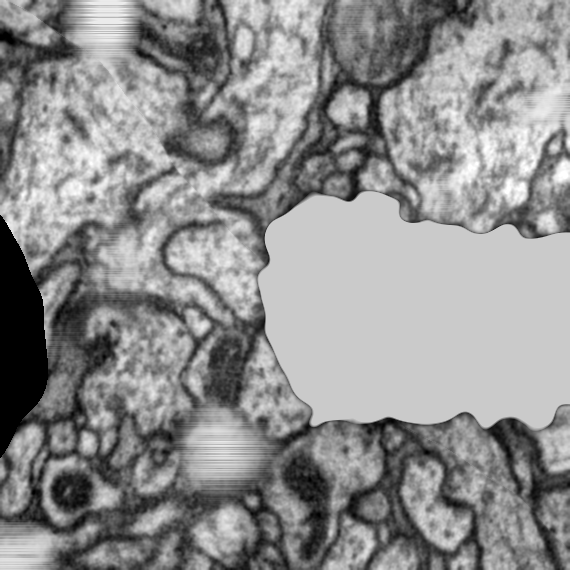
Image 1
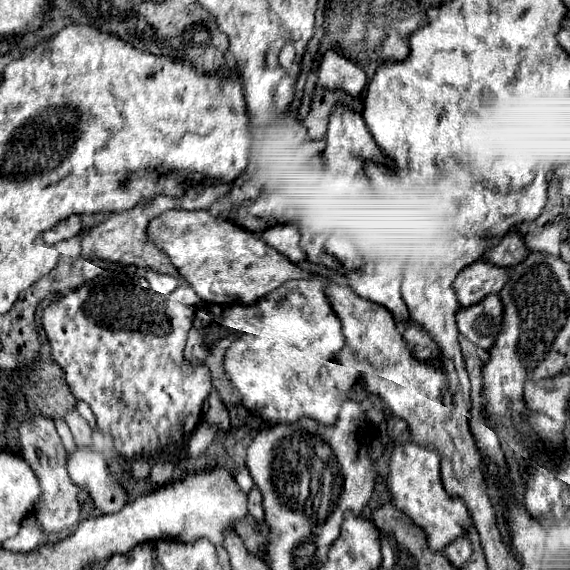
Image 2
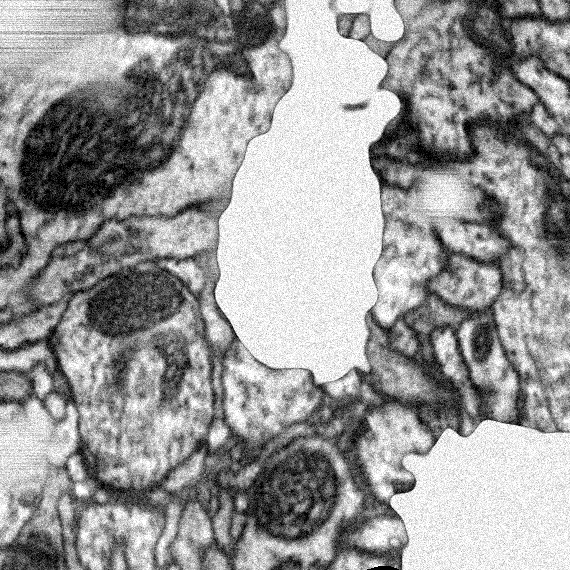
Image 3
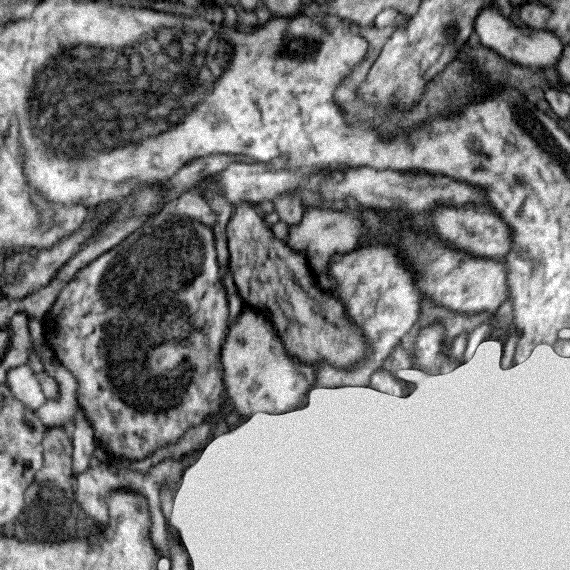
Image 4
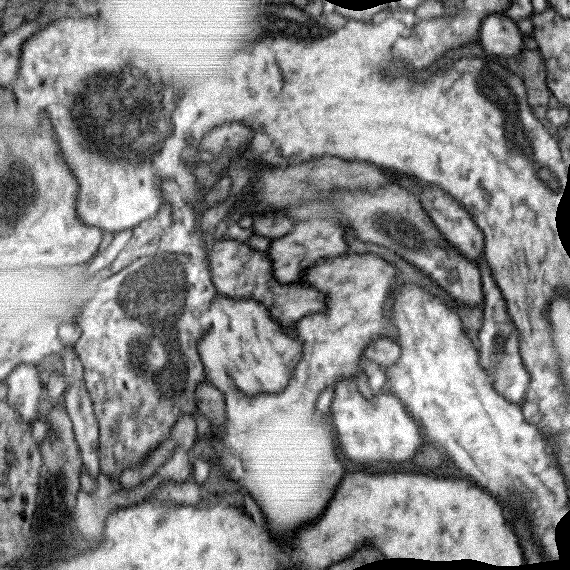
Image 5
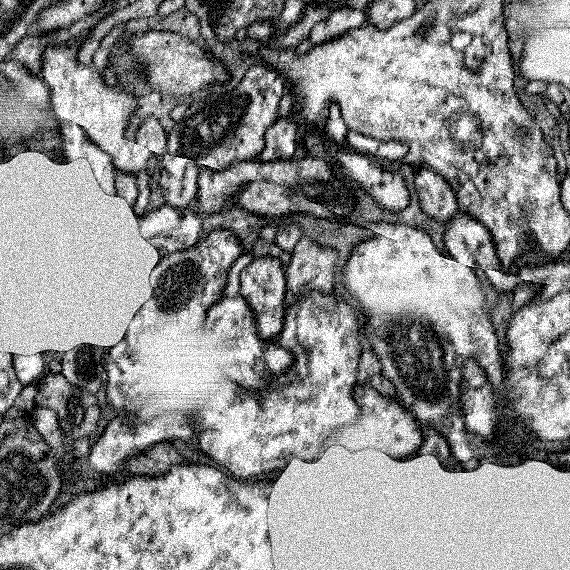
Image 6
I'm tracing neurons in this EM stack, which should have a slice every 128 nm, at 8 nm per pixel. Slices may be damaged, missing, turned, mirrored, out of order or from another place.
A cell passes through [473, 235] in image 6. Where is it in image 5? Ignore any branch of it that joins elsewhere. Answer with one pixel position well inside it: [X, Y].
[501, 360]

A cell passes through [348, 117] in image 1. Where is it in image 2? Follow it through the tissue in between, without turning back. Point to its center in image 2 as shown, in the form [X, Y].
[335, 73]

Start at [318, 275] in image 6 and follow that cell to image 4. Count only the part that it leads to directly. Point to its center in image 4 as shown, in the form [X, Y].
[321, 232]

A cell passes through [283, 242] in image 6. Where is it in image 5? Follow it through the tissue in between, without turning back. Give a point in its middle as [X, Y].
[274, 226]

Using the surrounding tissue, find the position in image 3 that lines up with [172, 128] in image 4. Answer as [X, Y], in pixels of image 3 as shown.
[164, 165]

